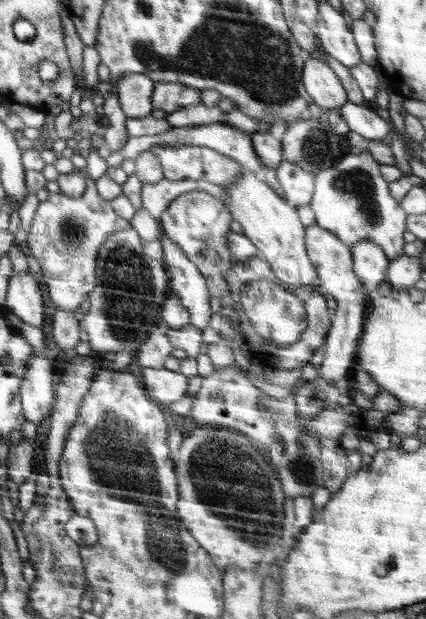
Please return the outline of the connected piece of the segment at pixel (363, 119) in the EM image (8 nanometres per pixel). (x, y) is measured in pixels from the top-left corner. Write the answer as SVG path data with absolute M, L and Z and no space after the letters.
M347 102L338 109L350 131L359 133L366 139L383 140L392 135L392 125L362 104Z

